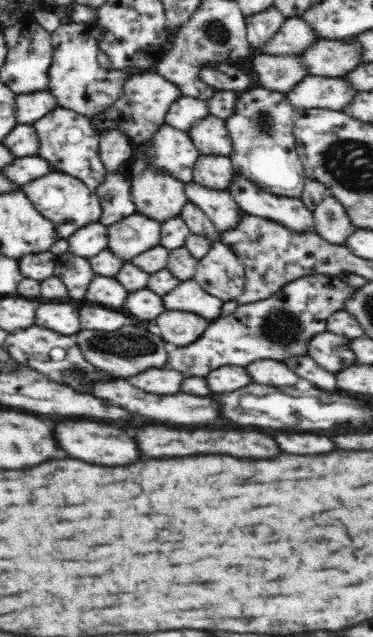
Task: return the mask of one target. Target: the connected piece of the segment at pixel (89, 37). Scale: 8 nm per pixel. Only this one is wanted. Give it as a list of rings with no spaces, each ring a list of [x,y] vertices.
[[[75,22],[61,24],[51,33],[53,48],[52,62],[49,69],[48,89],[57,102],[57,107],[71,109],[87,118],[101,112],[103,107],[111,105],[123,93],[123,83],[133,71],[108,70],[101,68],[97,59],[97,23],[78,24]]]

